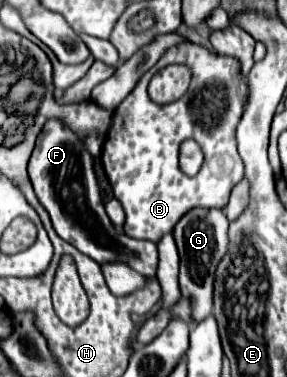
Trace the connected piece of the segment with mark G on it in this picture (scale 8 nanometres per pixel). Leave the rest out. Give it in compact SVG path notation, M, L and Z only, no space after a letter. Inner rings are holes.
M220 209L188 211L174 227L174 239L180 253L180 291L194 301L194 323L198 323L212 313L216 267L228 253L228 219Z

